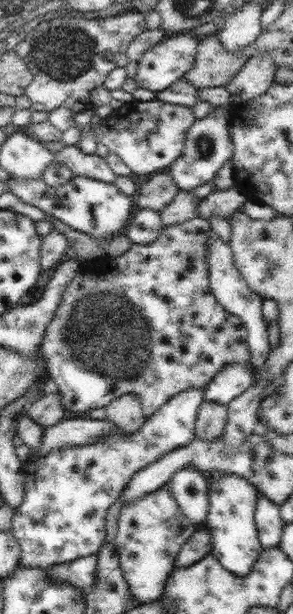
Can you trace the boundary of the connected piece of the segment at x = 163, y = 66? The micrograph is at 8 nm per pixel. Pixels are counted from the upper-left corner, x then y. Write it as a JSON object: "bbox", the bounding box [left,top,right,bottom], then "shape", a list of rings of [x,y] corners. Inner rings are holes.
{"bbox":[134,31,201,92],"shape":[[[192,31],[170,33],[153,44],[138,61],[134,80],[138,87],[158,92],[172,86],[195,63],[201,37]]]}

